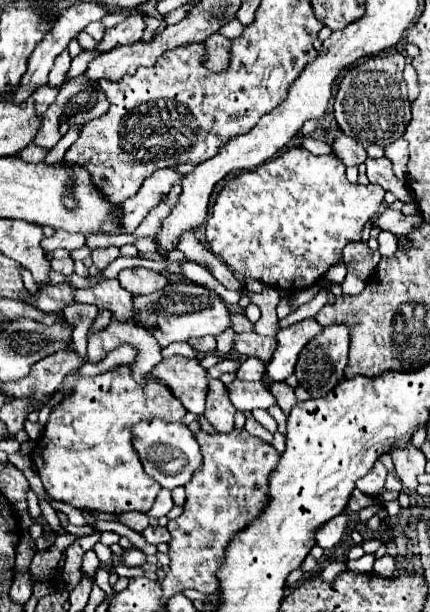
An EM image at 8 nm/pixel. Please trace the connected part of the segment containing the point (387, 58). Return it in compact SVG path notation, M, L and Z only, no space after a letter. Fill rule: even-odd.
M395 51L363 59L343 75L335 95L335 119L345 135L357 139L365 147L387 147L403 135L411 121L411 101L407 99L403 67L405 57Z

